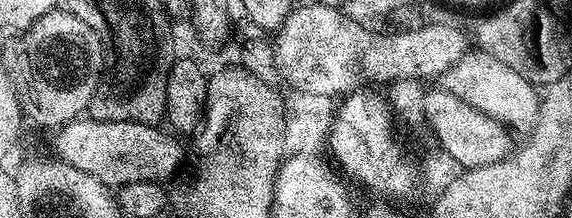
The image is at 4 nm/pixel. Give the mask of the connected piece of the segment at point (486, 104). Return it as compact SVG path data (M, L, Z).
M471 51L464 54L455 64L440 76L441 91L456 94L460 102L468 102L468 106L476 106L484 114L496 118L512 130L529 129L538 117L540 96L535 85L528 83L512 66L504 66L500 58L491 53Z

